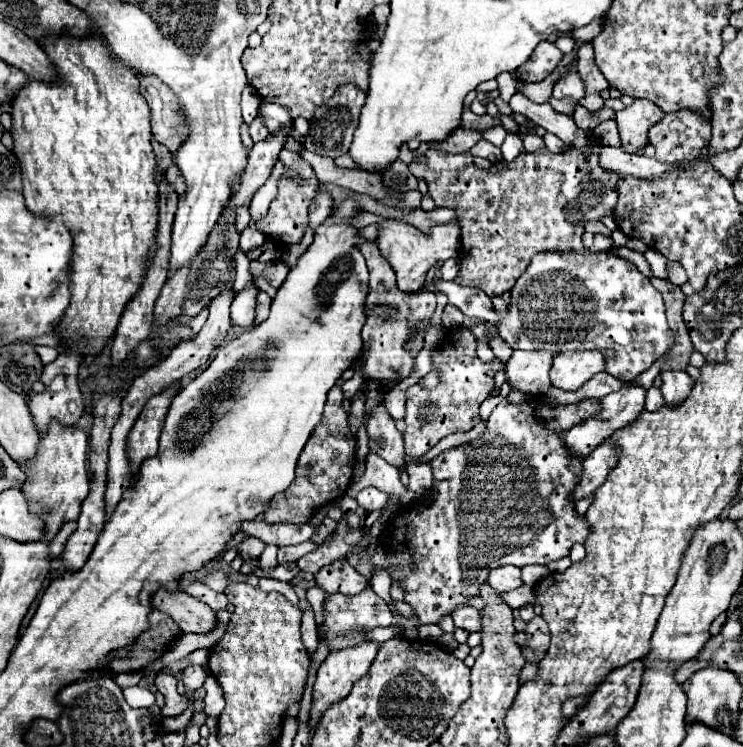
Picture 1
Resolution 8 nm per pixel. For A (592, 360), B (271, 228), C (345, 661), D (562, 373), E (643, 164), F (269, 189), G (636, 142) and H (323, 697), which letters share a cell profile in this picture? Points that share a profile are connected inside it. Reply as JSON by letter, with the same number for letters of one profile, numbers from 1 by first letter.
{"A":1,"B":2,"C":3,"D":1,"E":4,"F":5,"G":6,"H":3}

